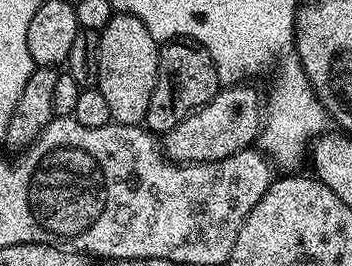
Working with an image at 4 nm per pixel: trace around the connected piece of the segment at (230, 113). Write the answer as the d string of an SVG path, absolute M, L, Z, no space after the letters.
M224 87L220 92L191 113L178 127L163 134L162 152L169 161L190 165L201 161L217 161L234 155L239 149L247 149L260 133L260 101L248 87Z

